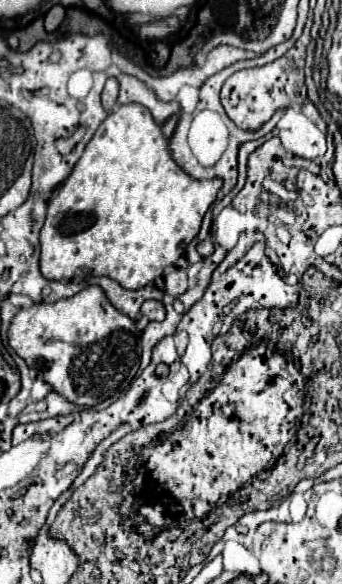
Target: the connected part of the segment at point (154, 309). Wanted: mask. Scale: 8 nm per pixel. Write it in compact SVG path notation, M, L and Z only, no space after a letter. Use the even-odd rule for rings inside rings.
M156 299L144 301L144 305L142 305L142 315L146 315L150 321L164 321L164 317L166 317L164 303L162 303L162 301L156 301Z

